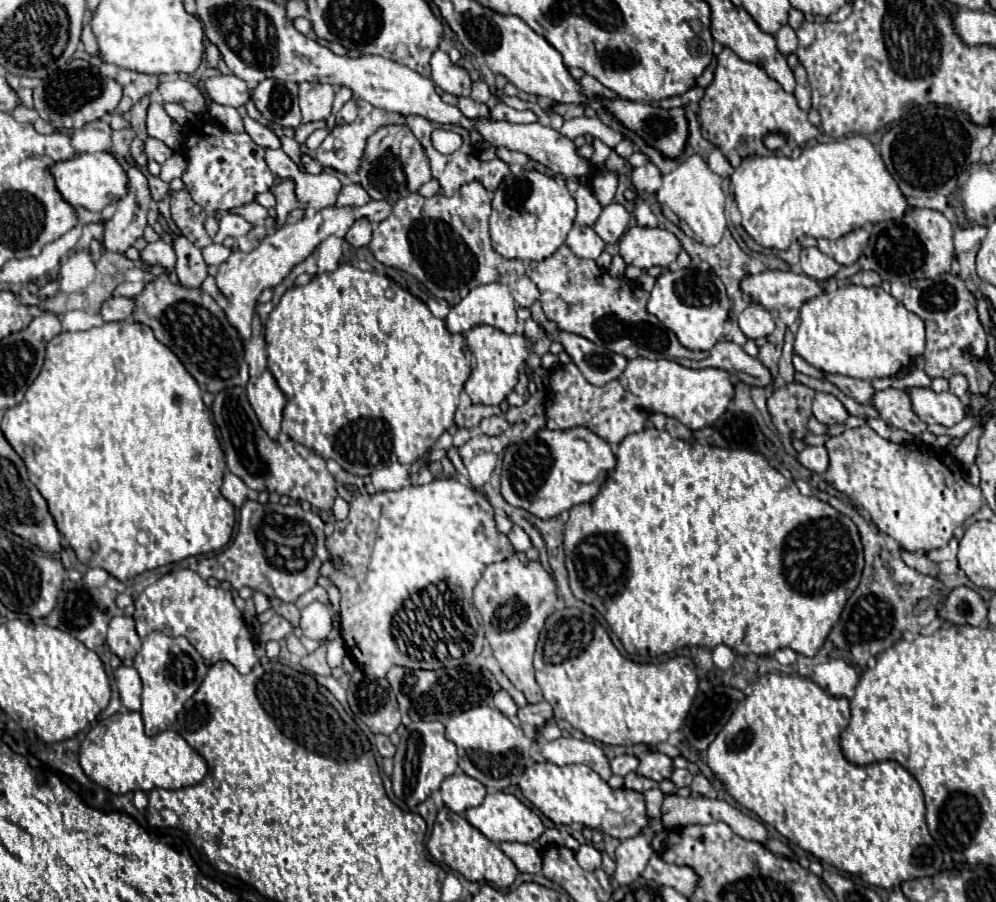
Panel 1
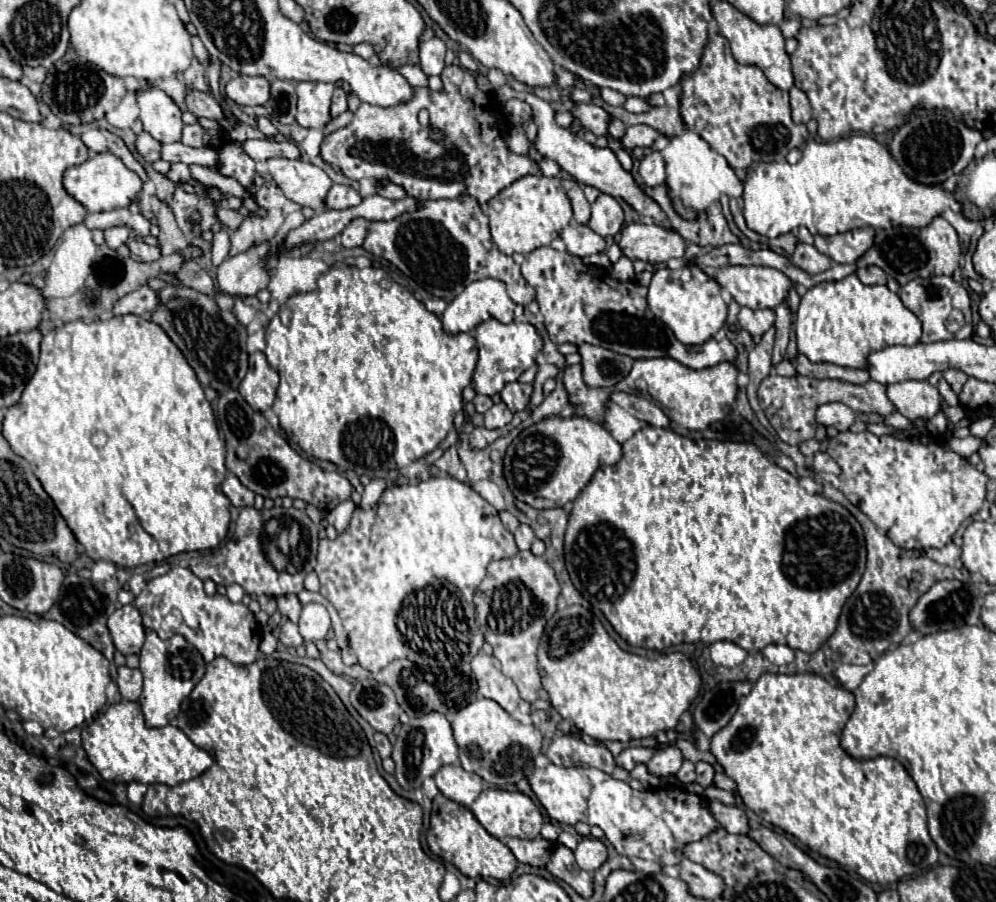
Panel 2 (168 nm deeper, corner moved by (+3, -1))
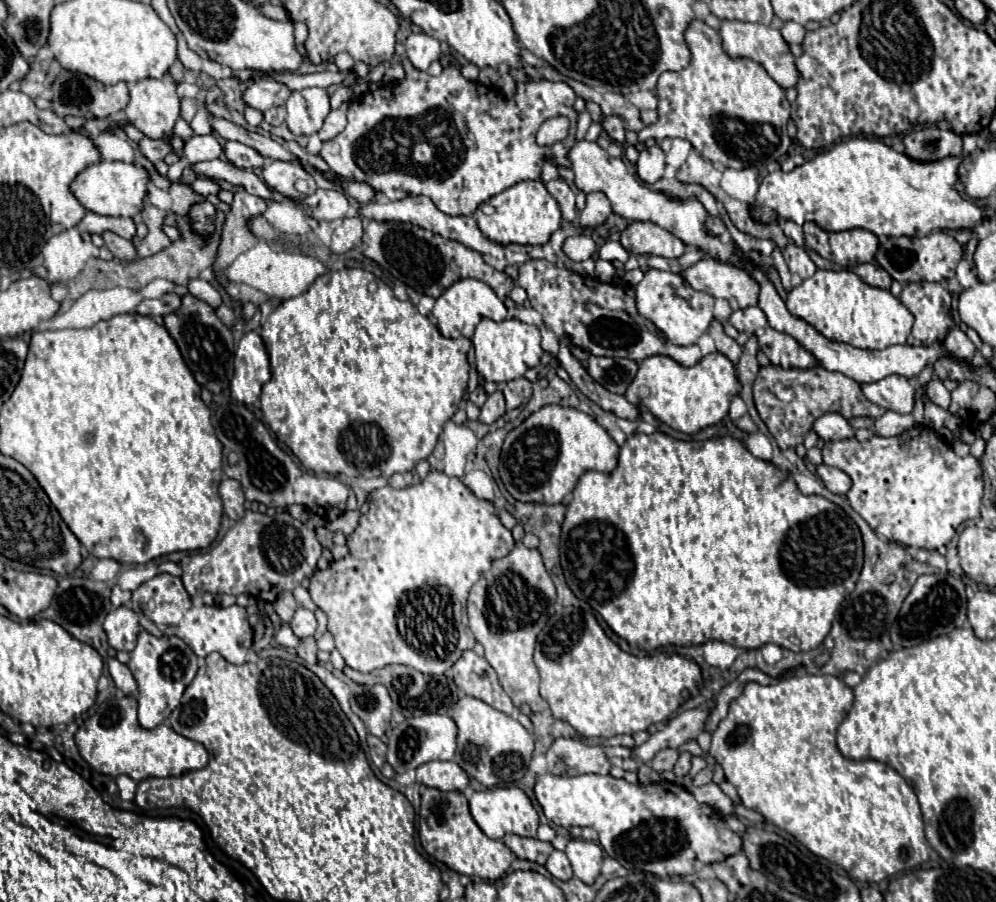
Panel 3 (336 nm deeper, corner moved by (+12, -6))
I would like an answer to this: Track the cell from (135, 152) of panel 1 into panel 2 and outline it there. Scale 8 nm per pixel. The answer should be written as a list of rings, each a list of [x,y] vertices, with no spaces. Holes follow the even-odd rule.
[[[143,132],[143,134],[137,136],[137,144],[135,144],[135,146],[137,146],[139,154],[141,154],[147,162],[155,162],[155,160],[161,158],[161,142],[155,140],[155,138],[151,138],[147,132]]]

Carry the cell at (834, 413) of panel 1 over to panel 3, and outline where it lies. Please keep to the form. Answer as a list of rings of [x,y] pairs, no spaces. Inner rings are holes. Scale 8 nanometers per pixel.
[[[824,413],[814,421],[814,431],[824,439],[824,441],[840,441],[848,439],[854,435],[852,425],[840,417],[840,413]]]

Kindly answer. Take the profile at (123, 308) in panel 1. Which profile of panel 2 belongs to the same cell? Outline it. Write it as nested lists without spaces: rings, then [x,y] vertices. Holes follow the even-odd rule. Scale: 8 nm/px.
[[[141,286],[135,292],[131,292],[129,296],[123,296],[121,300],[117,300],[117,304],[113,306],[113,314],[137,314],[137,316],[145,316],[145,314],[153,314],[153,310],[159,306],[159,294],[155,290],[151,290],[149,286]]]

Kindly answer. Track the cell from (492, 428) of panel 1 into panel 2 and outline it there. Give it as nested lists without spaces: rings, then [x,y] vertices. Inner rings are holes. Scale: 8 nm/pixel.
[[[505,402],[493,404],[487,412],[485,412],[485,428],[503,428],[505,424],[509,424],[513,418],[511,410],[505,406]]]

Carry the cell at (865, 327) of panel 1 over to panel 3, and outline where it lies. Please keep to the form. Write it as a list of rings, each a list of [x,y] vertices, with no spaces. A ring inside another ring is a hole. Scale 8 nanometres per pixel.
[[[818,269],[810,279],[802,281],[798,287],[794,287],[788,293],[786,307],[794,317],[812,325],[826,339],[842,341],[842,343],[848,343],[848,345],[860,347],[860,349],[886,349],[888,345],[906,343],[906,339],[912,331],[912,325],[914,325],[914,315],[900,303],[900,299],[896,299],[886,289],[866,285],[860,277],[856,277],[850,271],[820,271]]]

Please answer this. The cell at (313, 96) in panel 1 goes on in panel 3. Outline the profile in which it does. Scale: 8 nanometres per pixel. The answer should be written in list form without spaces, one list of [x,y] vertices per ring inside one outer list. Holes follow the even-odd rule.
[[[320,87],[294,91],[286,99],[286,109],[288,129],[294,135],[312,135],[322,127],[326,115],[330,113],[328,91]]]

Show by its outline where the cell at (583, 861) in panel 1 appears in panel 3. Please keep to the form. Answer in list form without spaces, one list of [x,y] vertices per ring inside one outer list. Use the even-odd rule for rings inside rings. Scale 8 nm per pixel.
[[[570,839],[564,853],[570,859],[574,875],[584,883],[594,883],[594,879],[600,875],[602,857],[604,857],[600,845],[584,839]]]

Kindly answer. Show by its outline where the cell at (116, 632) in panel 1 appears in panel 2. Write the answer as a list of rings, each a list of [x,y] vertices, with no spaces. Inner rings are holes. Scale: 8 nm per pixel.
[[[127,604],[119,610],[115,610],[109,616],[109,632],[115,642],[115,648],[119,652],[127,654],[139,654],[145,640],[145,628],[141,622],[141,614],[133,604]]]

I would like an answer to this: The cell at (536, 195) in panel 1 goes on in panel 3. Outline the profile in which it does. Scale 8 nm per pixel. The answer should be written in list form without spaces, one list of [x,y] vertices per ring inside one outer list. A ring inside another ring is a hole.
[[[520,181],[506,191],[494,195],[486,203],[482,203],[476,213],[476,223],[480,231],[494,243],[500,245],[544,245],[550,235],[560,229],[562,215],[556,199],[546,191],[542,181]]]

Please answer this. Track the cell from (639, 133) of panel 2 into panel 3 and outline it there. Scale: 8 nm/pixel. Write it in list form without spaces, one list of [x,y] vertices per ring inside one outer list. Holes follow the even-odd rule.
[[[692,21],[692,25],[684,33],[686,43],[690,47],[692,59],[690,65],[678,73],[662,73],[658,79],[658,121],[654,125],[644,127],[638,131],[638,141],[644,143],[648,139],[662,141],[664,137],[682,137],[692,143],[692,147],[708,161],[720,163],[730,169],[748,169],[760,167],[762,159],[768,165],[778,163],[788,147],[790,135],[786,131],[786,121],[790,119],[790,103],[786,101],[784,89],[762,69],[762,65],[750,59],[732,59],[722,51],[722,39],[716,29],[708,27],[702,21]]]

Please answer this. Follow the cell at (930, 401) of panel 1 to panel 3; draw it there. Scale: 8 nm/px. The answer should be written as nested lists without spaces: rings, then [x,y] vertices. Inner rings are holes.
[[[890,375],[882,381],[862,385],[862,391],[872,403],[876,403],[888,411],[906,415],[906,413],[912,413],[912,409],[914,409],[916,387],[906,377]]]

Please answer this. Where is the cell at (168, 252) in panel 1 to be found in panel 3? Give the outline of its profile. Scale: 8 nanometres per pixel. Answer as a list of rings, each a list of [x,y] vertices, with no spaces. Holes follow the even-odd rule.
[[[102,233],[102,239],[106,243],[106,247],[114,253],[114,257],[118,259],[124,259],[124,261],[134,261],[136,259],[136,247],[132,241],[128,239],[122,239],[120,235],[114,235],[114,233]]]

